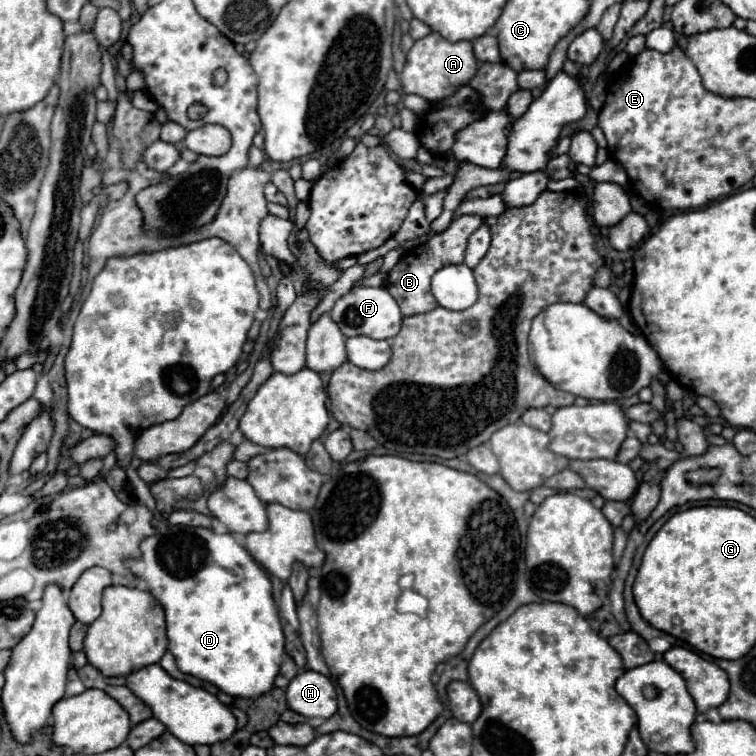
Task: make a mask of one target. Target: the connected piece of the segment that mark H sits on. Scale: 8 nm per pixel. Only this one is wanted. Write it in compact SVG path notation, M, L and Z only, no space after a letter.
M316 671L298 673L286 689L288 707L304 717L330 719L336 713L336 689L328 677Z

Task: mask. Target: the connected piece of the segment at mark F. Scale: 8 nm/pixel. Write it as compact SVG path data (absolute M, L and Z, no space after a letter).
M352 287L346 295L342 295L332 311L330 311L332 321L340 327L344 337L356 337L356 335L366 335L372 339L390 339L394 337L400 327L402 327L402 313L400 307L396 305L394 297L388 293L386 287Z

